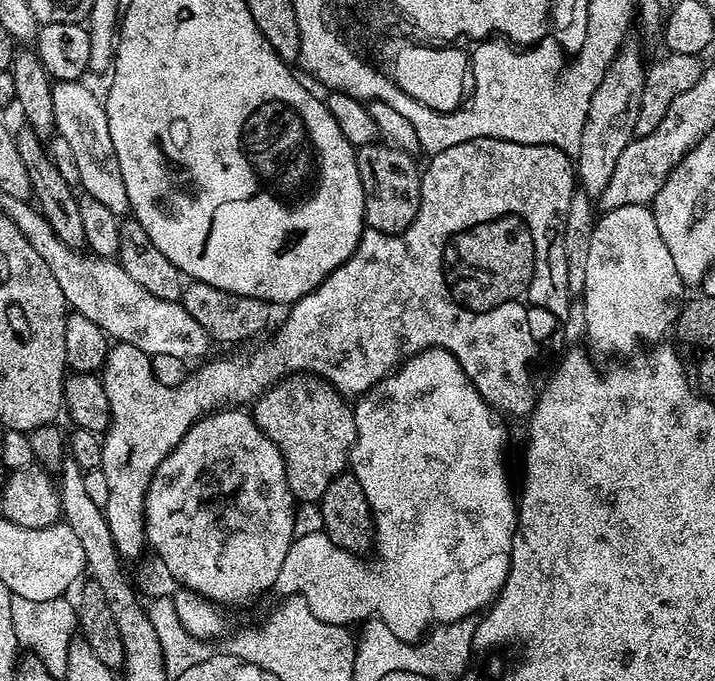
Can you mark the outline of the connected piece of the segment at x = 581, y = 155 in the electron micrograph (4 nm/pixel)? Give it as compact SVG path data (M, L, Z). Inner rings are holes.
M624 46L613 58L602 82L594 90L586 126L582 130L582 146L574 160L579 187L591 198L599 198L602 190L606 190L622 150L626 150L628 143L636 136L645 71L646 60L640 57L639 50Z

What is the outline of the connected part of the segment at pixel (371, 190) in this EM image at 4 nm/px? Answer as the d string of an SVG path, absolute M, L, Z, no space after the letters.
M377 142L356 149L358 174L364 191L364 222L368 228L397 236L418 218L422 168L412 160L415 160L413 153L403 152L391 142Z

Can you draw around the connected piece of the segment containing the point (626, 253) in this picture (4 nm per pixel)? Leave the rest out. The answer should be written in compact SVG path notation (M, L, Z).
M622 206L617 210L610 212L604 212L596 222L594 234L592 234L592 241L590 245L590 251L588 259L586 261L586 282L584 283L584 335L586 337L586 343L593 353L596 352L617 352L618 355L624 356L627 352L635 353L643 340L652 340L651 342L660 342L665 339L664 336L669 335L670 329L675 325L676 318L680 314L682 307L682 299L680 295L686 291L686 285L683 278L678 274L678 269L674 266L674 258L670 258L670 252L666 247L666 244L662 241L662 236L658 231L657 223L654 221L654 216L651 209L647 206Z

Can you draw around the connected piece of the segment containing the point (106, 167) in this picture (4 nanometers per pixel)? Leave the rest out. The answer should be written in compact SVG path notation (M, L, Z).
M57 80L52 85L56 129L67 139L78 162L79 185L89 192L93 201L117 214L129 211L126 182L122 182L122 166L114 154L114 141L110 139L110 122L104 109L104 100L96 97L80 80Z

